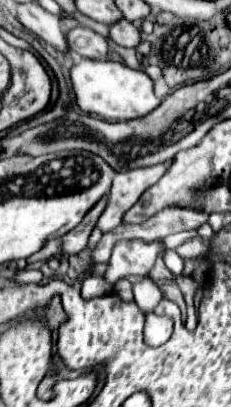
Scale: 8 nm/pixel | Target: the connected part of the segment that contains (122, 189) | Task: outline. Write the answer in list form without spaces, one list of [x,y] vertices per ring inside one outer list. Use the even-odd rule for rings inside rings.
[[[172,159],[164,161],[164,163],[158,163],[158,165],[152,165],[152,167],[142,167],[142,169],[130,169],[130,171],[124,171],[124,173],[116,173],[112,189],[110,189],[112,199],[98,219],[98,229],[102,233],[108,233],[108,231],[116,229],[122,221],[122,213],[126,209],[130,209],[140,199],[140,195],[148,187],[152,187],[168,171],[170,165],[172,165]]]

